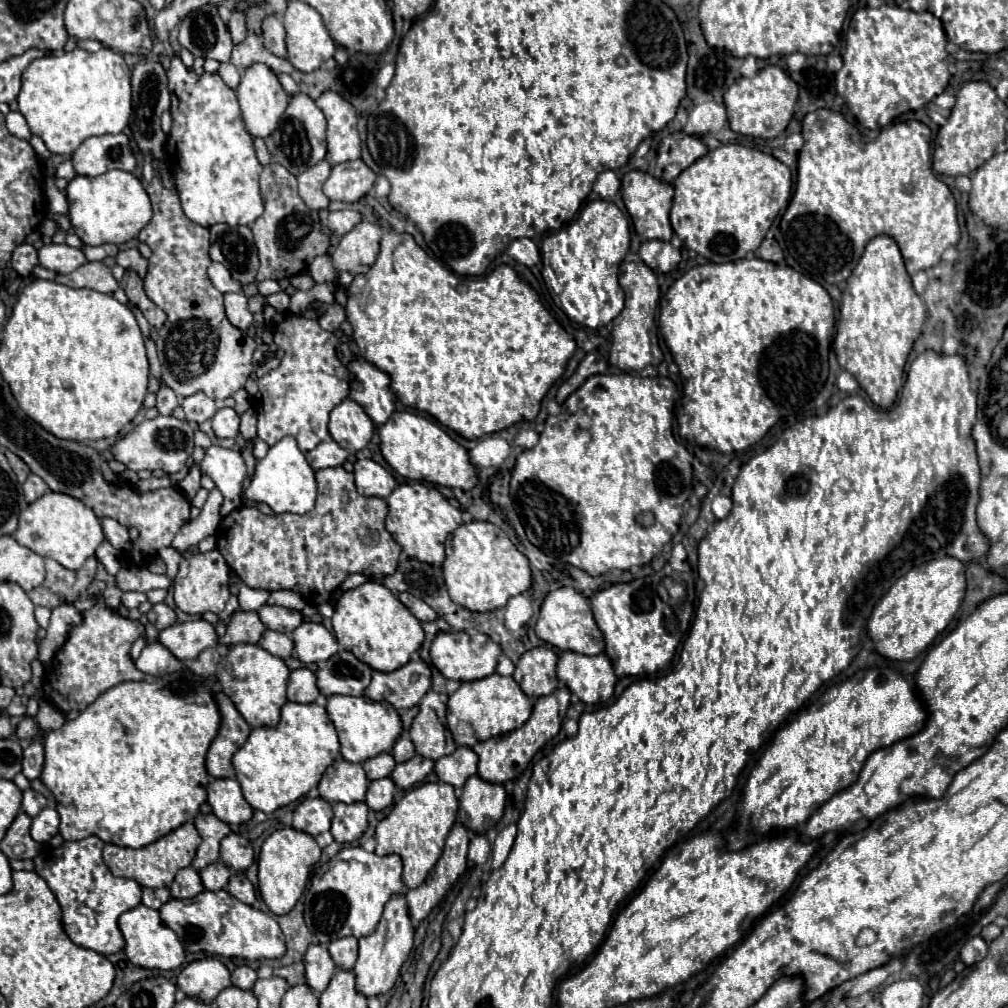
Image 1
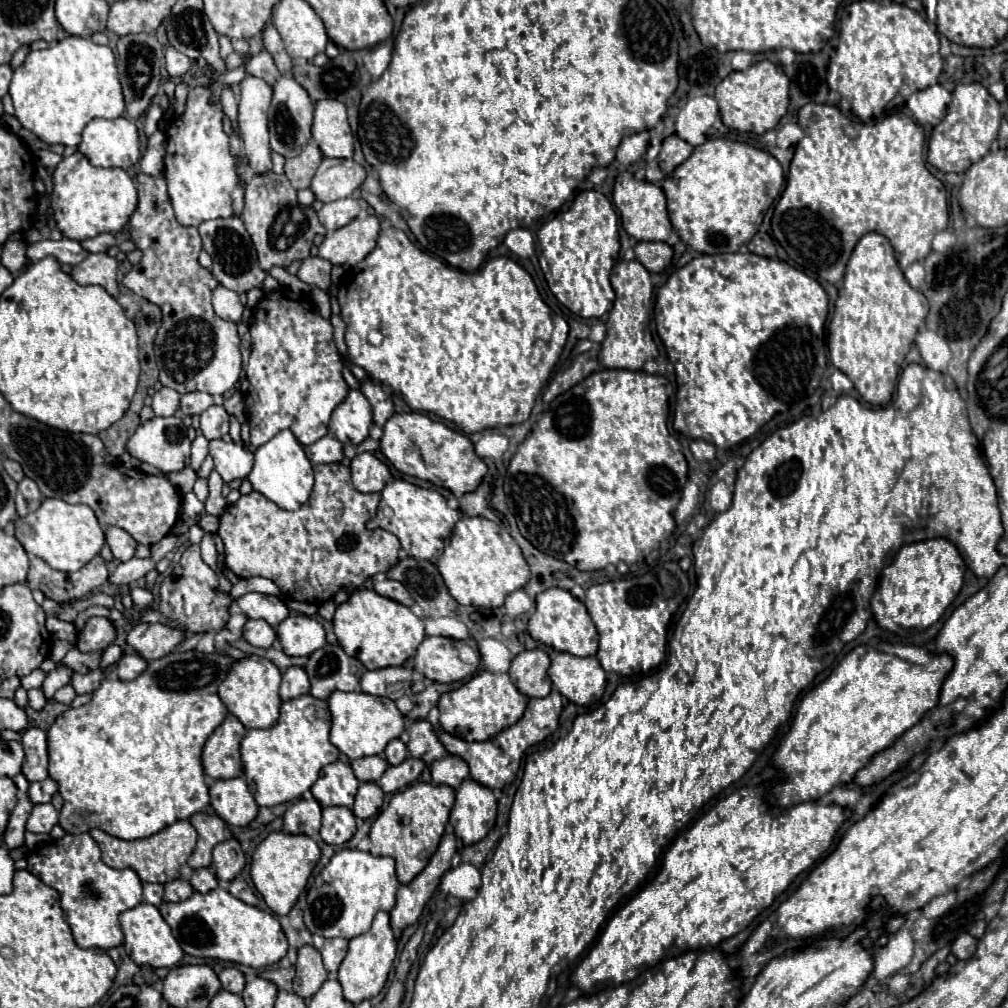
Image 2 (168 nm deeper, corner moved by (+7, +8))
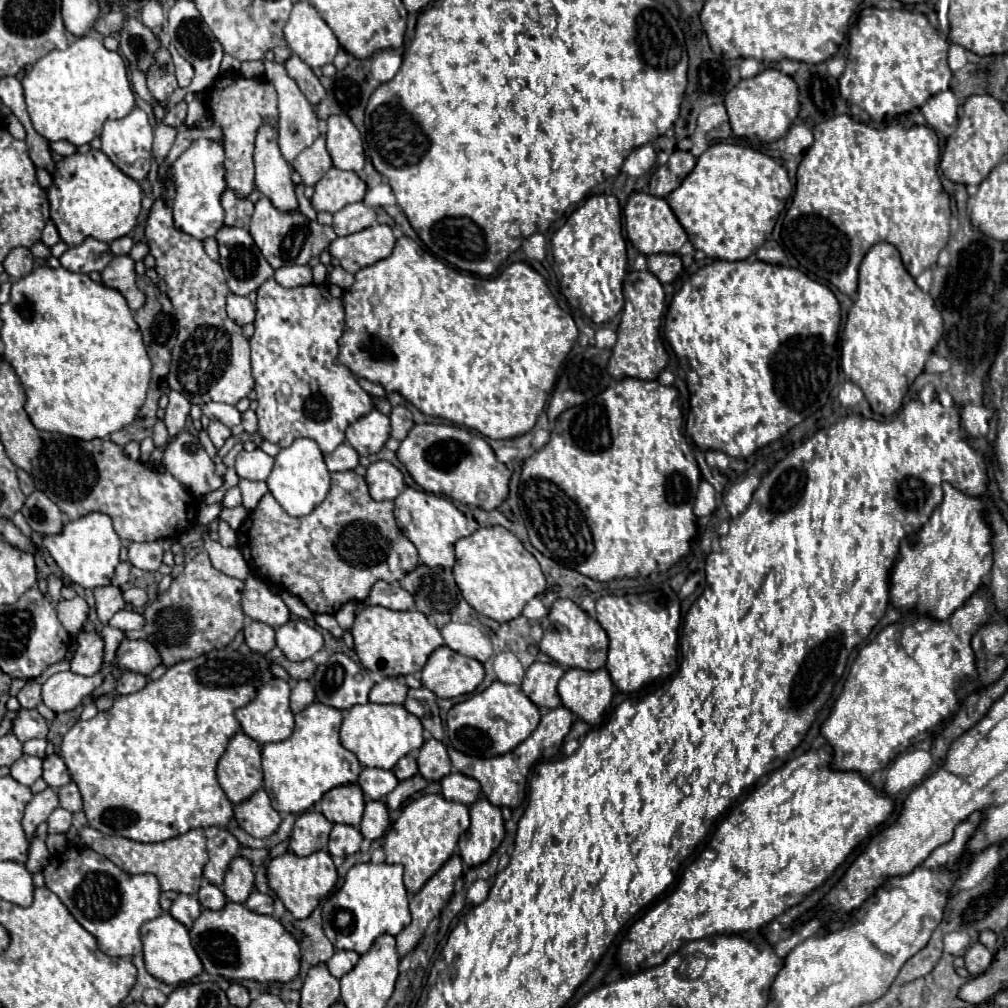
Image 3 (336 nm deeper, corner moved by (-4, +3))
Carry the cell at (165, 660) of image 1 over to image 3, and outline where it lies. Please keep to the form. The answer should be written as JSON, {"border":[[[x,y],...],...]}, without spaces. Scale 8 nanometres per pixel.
{"border":[[[123,672],[119,682],[117,682],[117,694],[133,694],[139,692],[147,684],[147,676],[133,674],[133,672]]]}

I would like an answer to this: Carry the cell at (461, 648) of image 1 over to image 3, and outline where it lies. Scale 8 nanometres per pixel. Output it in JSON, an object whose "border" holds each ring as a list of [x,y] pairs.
{"border":[[[441,646],[427,660],[421,672],[421,682],[437,698],[455,698],[475,692],[483,682],[483,676],[485,670],[481,662]]]}

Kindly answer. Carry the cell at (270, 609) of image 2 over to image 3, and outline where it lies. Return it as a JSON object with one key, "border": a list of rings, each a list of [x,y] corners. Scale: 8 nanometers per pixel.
{"border":[[[249,574],[245,580],[241,608],[251,620],[265,622],[273,628],[283,626],[291,616],[281,596],[273,594],[261,578],[255,578],[255,574]]]}

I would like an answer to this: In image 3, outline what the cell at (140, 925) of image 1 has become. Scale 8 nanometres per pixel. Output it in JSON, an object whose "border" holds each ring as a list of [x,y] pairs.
{"border":[[[163,914],[163,916],[143,924],[141,940],[143,940],[143,958],[145,958],[147,972],[151,976],[155,976],[157,980],[171,984],[171,986],[179,986],[179,984],[193,980],[195,976],[199,976],[203,972],[203,964],[199,960],[199,956],[195,954],[195,948],[191,946],[189,930],[181,922],[177,922],[173,916]]]}

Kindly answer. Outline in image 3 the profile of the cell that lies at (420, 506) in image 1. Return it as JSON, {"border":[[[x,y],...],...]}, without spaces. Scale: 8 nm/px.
{"border":[[[407,488],[395,498],[395,520],[399,530],[413,542],[419,552],[419,562],[429,568],[451,568],[455,564],[453,546],[459,538],[473,534],[479,525],[455,508],[455,504],[443,496],[435,496],[423,490]]]}

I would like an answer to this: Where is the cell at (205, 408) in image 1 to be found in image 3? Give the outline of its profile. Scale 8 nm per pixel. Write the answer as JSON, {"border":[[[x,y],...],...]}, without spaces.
{"border":[[[209,402],[205,404],[203,408],[203,414],[211,420],[219,420],[223,422],[227,428],[231,430],[237,430],[239,424],[241,424],[241,414],[235,406],[229,406],[229,404],[217,404],[217,402]]]}

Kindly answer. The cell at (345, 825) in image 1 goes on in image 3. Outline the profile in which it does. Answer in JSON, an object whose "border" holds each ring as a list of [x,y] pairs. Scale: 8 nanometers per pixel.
{"border":[[[335,824],[329,838],[329,854],[345,858],[349,854],[355,854],[361,842],[363,842],[363,836],[357,828],[347,824]]]}

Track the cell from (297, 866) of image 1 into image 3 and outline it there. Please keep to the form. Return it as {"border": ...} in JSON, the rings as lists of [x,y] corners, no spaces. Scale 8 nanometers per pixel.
{"border":[[[319,850],[311,856],[305,856],[305,858],[299,858],[293,852],[273,858],[267,868],[267,876],[269,876],[271,890],[277,894],[277,898],[285,904],[285,908],[297,920],[307,918],[319,906],[319,902],[331,894],[331,890],[337,884],[337,870],[333,866],[333,860],[323,850]]]}

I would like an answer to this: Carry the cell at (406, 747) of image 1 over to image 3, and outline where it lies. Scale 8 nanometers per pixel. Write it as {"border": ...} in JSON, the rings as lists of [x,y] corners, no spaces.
{"border":[[[409,754],[409,756],[403,756],[397,766],[393,768],[393,774],[397,776],[397,780],[407,780],[407,778],[413,778],[417,774],[417,762],[415,758]]]}

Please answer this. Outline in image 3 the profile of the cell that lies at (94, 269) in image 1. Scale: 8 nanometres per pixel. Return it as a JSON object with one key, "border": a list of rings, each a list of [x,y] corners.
{"border":[[[115,256],[101,272],[101,282],[119,290],[127,298],[131,310],[139,310],[143,306],[145,294],[135,284],[135,262],[129,256]]]}

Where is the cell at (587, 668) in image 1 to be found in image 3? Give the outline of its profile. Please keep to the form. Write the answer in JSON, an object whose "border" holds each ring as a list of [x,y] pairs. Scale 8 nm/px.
{"border":[[[577,668],[565,670],[557,692],[561,696],[561,704],[583,722],[591,726],[601,726],[605,722],[613,700],[613,684],[605,668],[595,672]]]}

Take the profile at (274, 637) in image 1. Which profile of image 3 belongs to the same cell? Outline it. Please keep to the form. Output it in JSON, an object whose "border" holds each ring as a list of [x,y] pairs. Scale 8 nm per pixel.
{"border":[[[251,622],[247,628],[243,628],[245,644],[261,654],[267,654],[275,646],[275,630],[263,622]]]}

